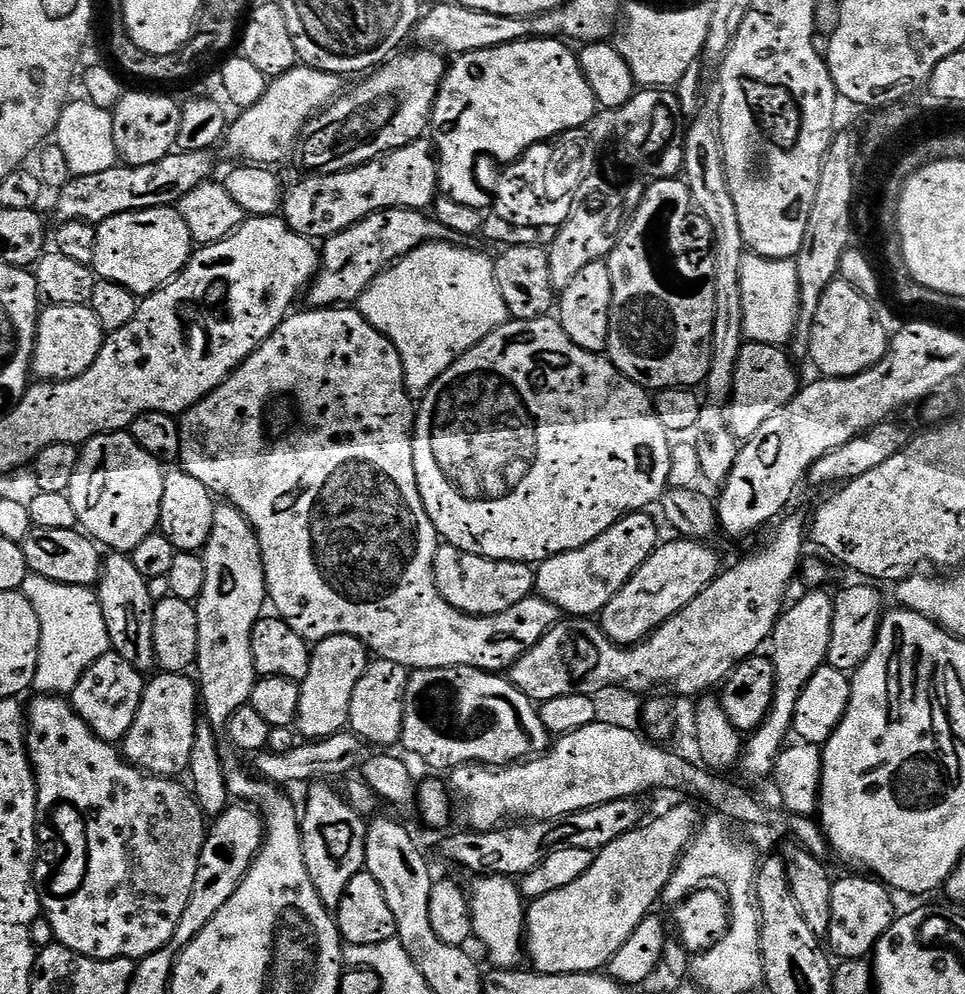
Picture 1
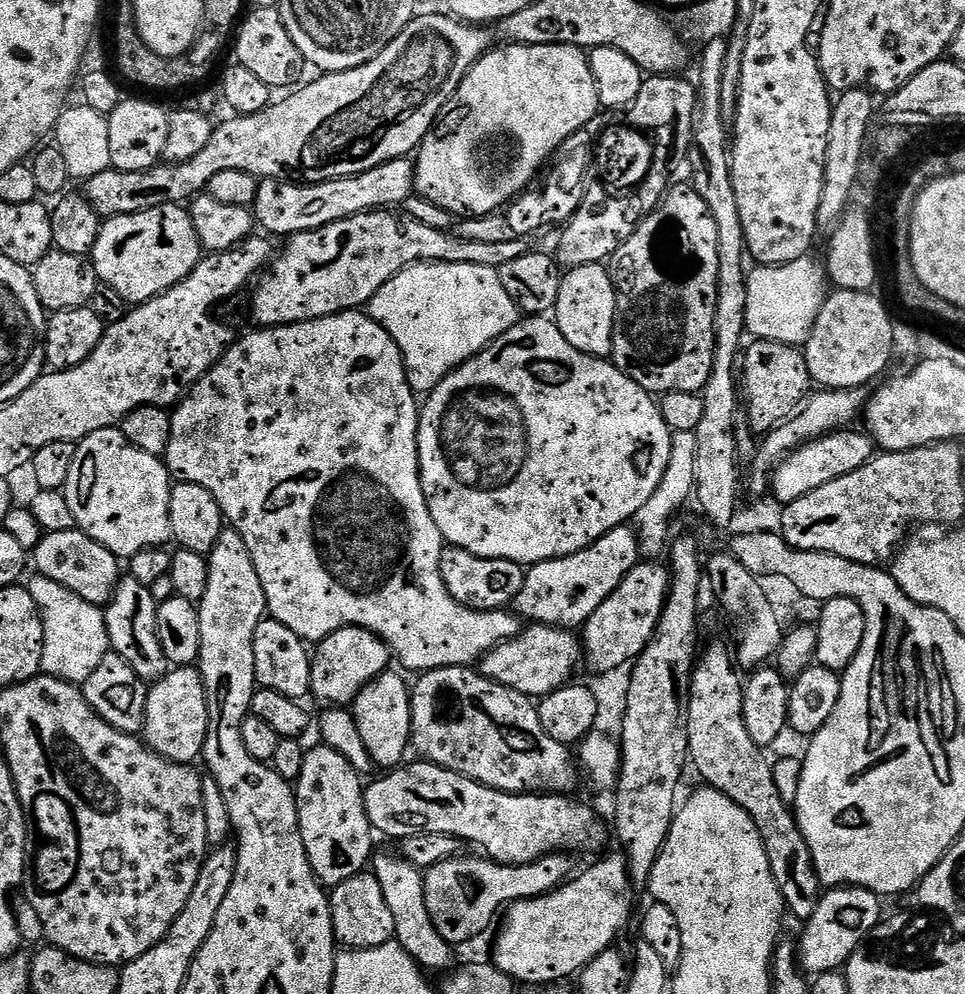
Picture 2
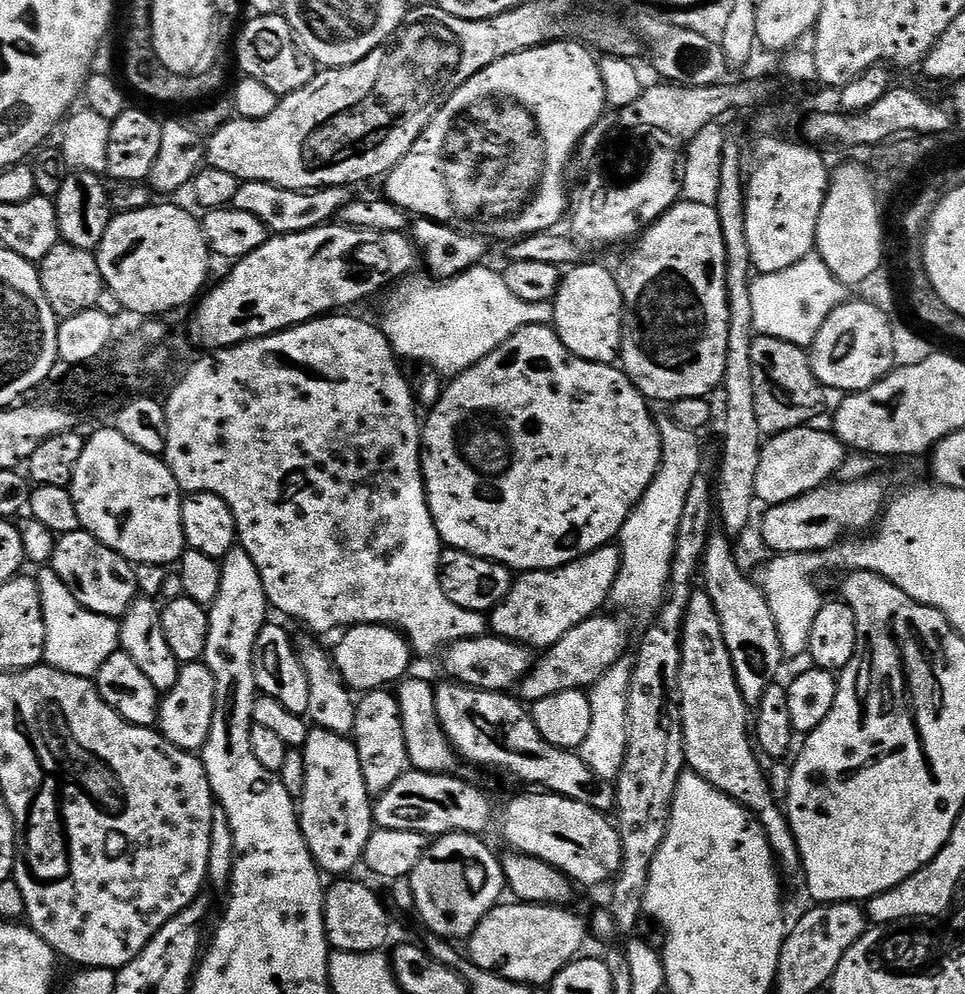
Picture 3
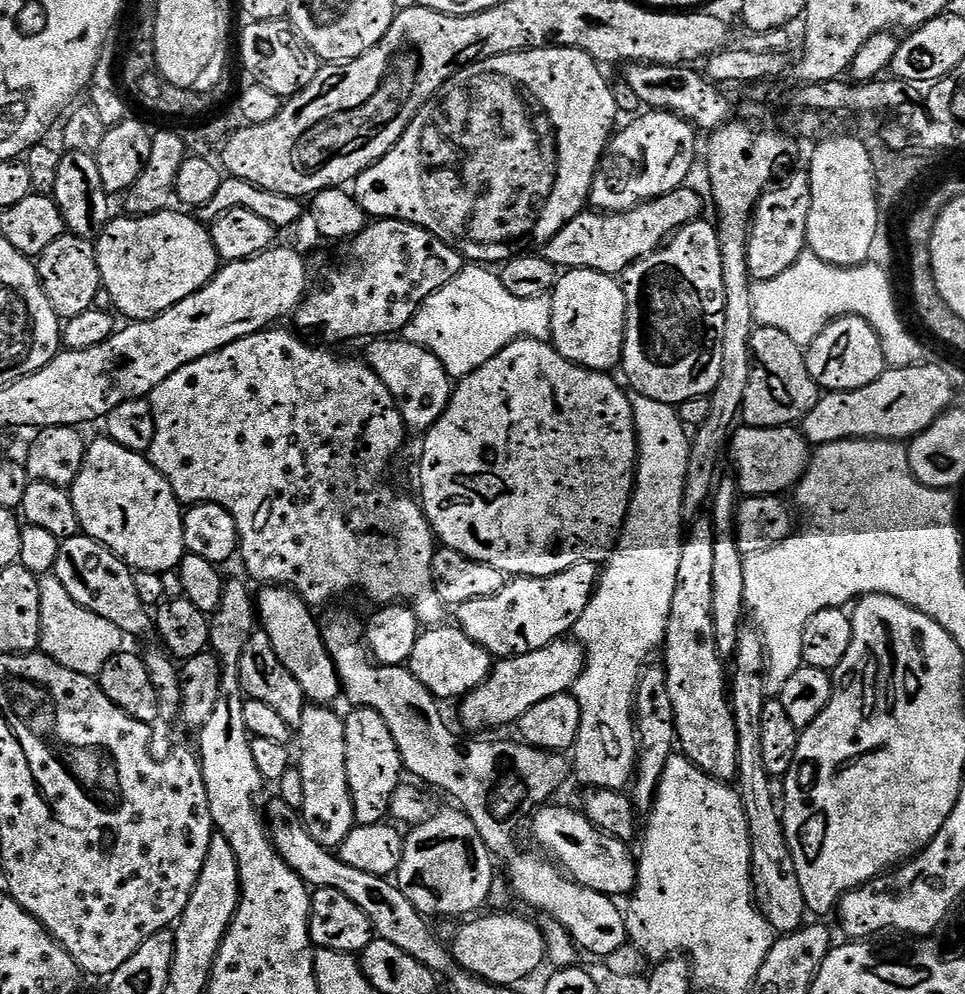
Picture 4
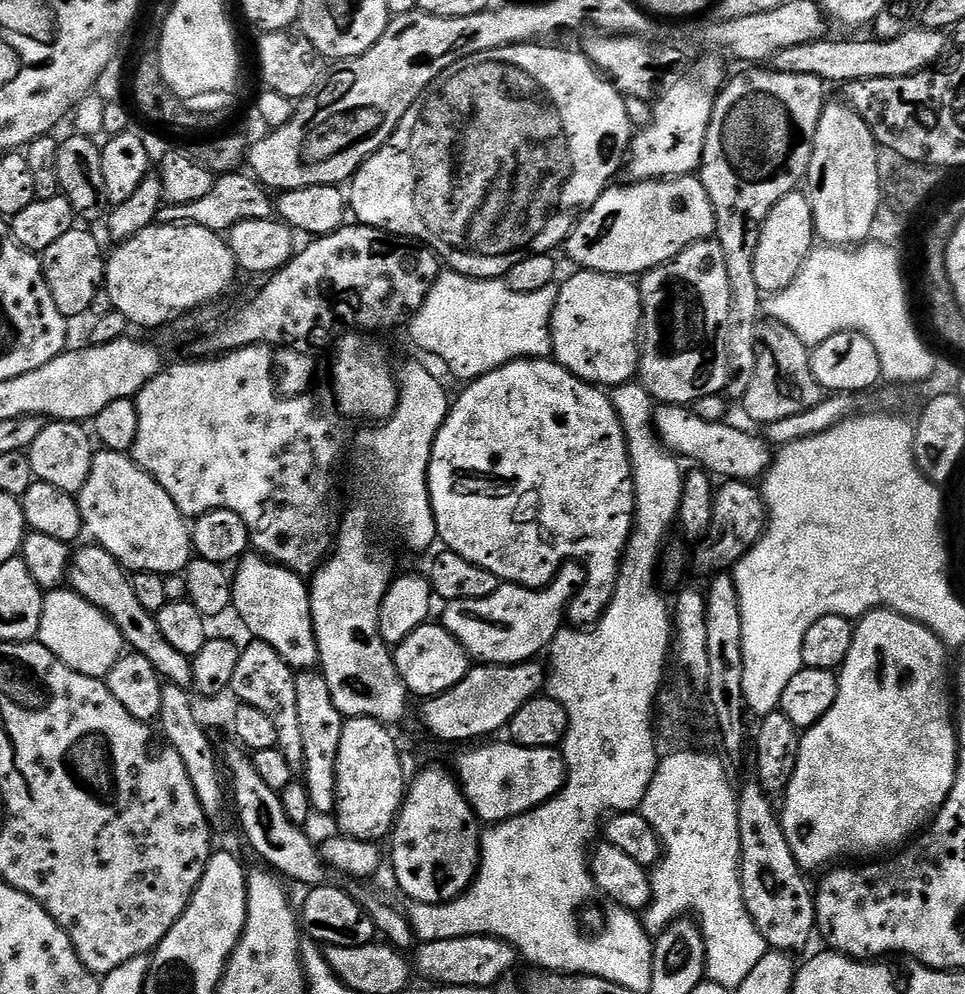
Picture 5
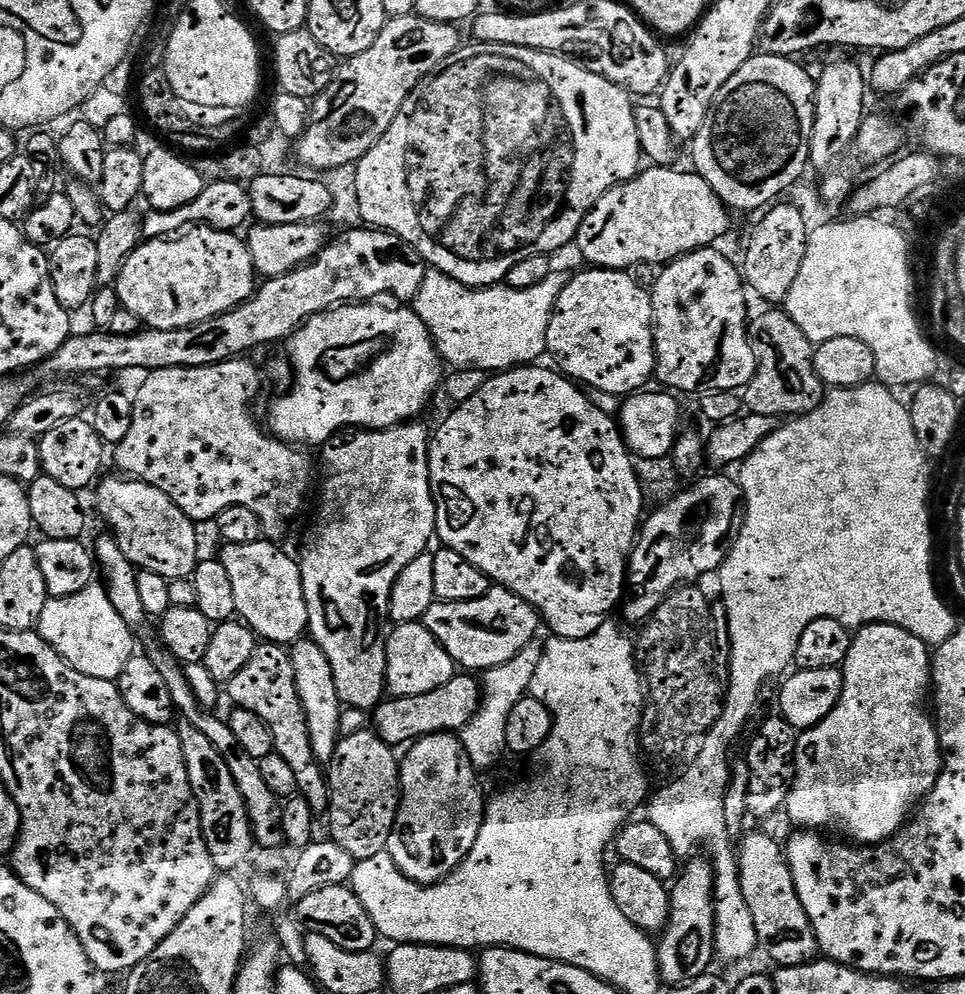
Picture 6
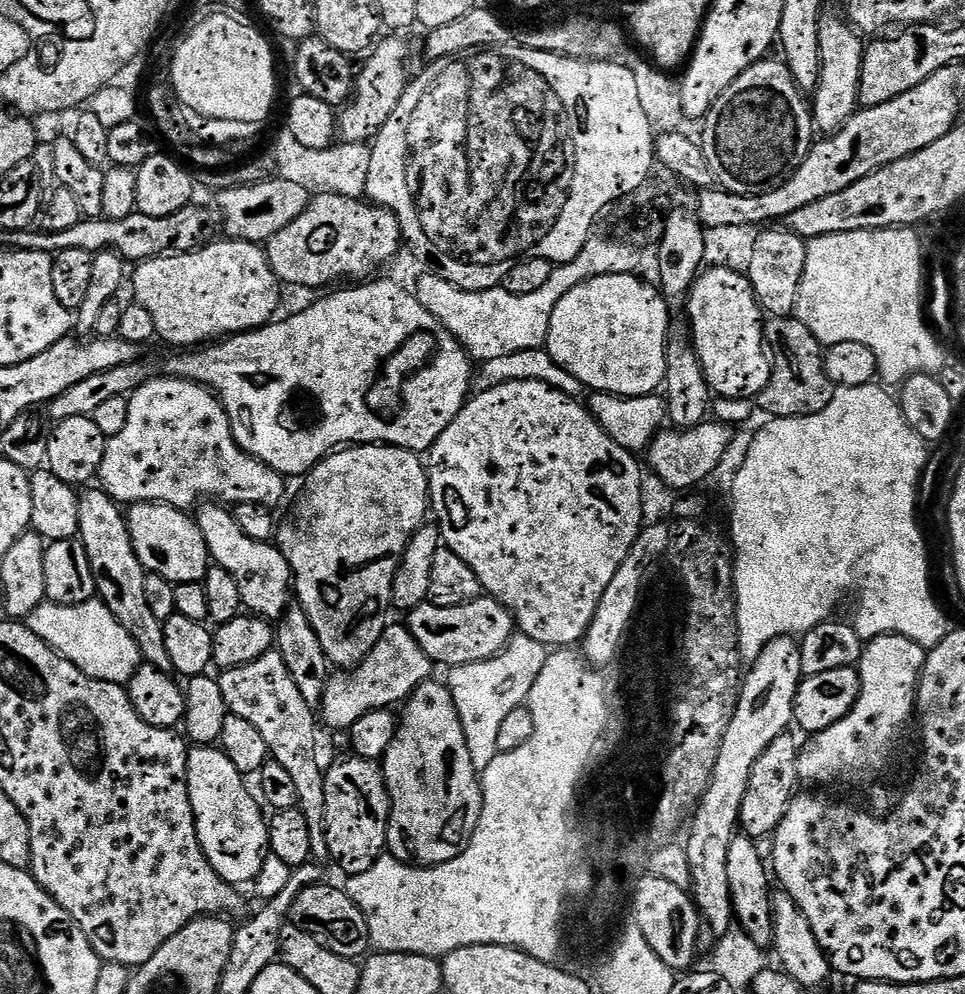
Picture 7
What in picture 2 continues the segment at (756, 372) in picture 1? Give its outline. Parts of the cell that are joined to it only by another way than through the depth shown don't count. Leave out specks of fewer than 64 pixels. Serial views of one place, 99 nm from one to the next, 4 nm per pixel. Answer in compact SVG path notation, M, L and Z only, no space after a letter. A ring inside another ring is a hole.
M758 339L747 345L742 356L742 392L748 395L746 419L754 433L767 434L786 423L803 408L813 388L808 363L799 347Z

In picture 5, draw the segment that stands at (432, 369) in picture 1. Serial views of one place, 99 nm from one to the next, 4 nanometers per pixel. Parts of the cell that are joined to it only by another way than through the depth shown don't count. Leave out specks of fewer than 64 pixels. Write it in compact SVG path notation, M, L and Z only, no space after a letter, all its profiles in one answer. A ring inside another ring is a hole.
M441 271L434 282L426 302L412 317L412 340L424 352L437 356L458 379L471 382L480 376L490 374L511 360L543 360L552 356L552 315L560 293L555 283L542 286L530 294L510 290L503 279L475 280L461 272Z

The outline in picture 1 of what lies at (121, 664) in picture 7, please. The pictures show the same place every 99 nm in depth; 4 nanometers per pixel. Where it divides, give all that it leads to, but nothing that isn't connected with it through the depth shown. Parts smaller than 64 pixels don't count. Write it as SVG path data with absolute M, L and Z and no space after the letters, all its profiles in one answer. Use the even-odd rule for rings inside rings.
M29 575L24 579L23 594L34 606L40 623L40 657L32 688L40 694L70 694L75 690L80 677L98 657L110 651L108 631L102 614L99 595L83 584L59 584L41 576Z

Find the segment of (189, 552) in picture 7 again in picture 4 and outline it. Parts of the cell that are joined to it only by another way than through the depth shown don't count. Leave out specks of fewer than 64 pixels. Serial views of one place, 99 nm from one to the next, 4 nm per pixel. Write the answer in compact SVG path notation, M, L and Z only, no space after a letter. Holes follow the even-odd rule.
M101 438L87 445L82 470L71 486L74 510L78 510L78 522L83 535L104 544L111 552L118 554L128 563L129 568L137 572L166 573L179 569L184 559L184 512L174 490L162 478L162 474L148 461L147 455L126 450L118 442Z

